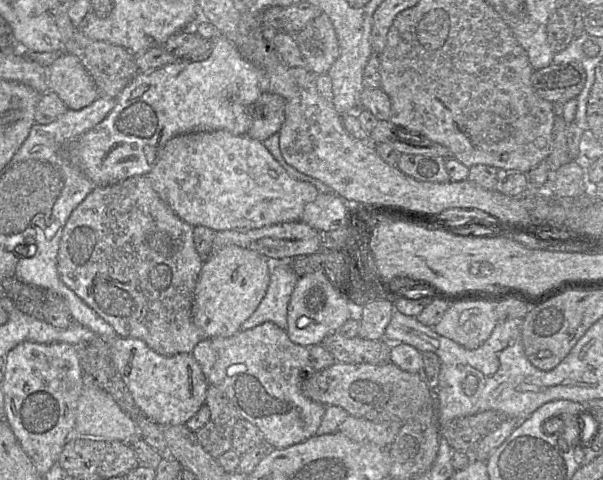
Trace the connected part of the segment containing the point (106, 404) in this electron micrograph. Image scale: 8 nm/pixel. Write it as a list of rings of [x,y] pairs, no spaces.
[[[83,371],[83,387],[77,402],[75,425],[65,438],[65,443],[76,438],[130,443],[138,436],[139,431],[135,421],[119,407],[108,392],[100,388],[92,377],[86,376]]]

